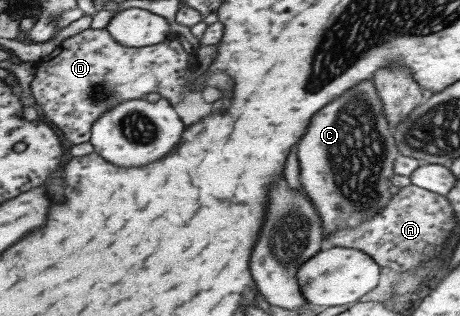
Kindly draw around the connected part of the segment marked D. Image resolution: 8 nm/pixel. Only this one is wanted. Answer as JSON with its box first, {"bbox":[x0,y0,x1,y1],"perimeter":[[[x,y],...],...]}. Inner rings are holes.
{"bbox":[29,28,196,145],"perimeter":[[[87,28],[64,39],[51,50],[51,53],[34,63],[29,91],[45,118],[61,131],[61,135],[69,143],[77,145],[77,143],[89,141],[90,127],[98,117],[103,115],[103,111],[129,99],[144,98],[147,93],[158,93],[173,106],[189,91],[194,91],[192,89],[194,81],[196,78],[189,69],[189,54],[181,48],[181,43],[176,37],[168,37],[155,45],[130,48],[119,45],[103,28]]]}

